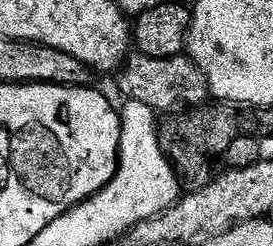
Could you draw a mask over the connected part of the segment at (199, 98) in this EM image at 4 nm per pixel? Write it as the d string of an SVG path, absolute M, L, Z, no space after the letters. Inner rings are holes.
M131 53L117 71L118 86L123 99L148 104L155 112L185 112L197 108L211 97L210 85L200 68L189 56L162 59L150 54Z

